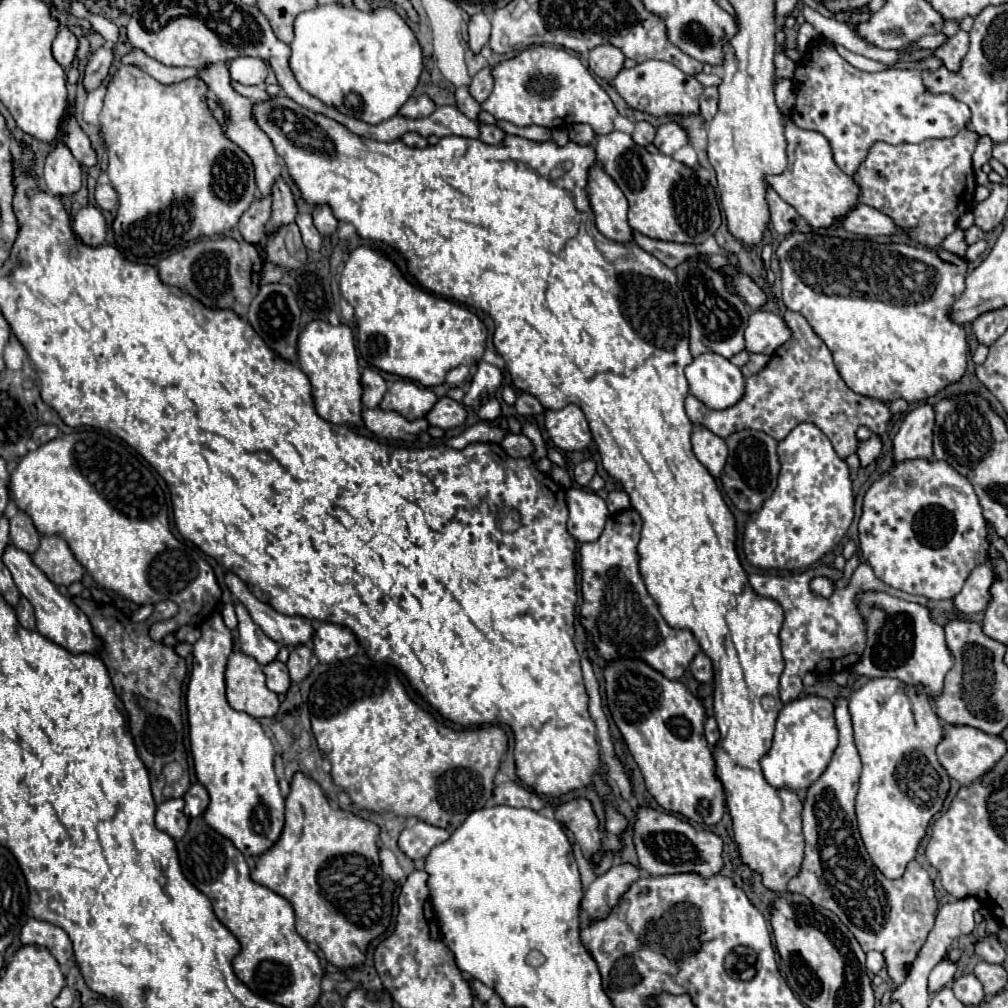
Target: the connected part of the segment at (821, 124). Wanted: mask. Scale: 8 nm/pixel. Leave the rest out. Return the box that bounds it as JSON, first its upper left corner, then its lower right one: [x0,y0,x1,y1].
[791,37,971,175]

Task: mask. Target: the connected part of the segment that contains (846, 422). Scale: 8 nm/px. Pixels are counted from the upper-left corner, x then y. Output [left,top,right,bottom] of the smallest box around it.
[685,309,893,459]

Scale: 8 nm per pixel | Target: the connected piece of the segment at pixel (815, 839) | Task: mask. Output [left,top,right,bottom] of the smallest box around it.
[787,697,935,985]

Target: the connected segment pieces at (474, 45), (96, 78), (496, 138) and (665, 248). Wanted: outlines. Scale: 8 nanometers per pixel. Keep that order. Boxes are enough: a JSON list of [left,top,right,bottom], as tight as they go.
[[469,13,491,53],[83,47,113,93],[479,123,505,145],[633,233,697,269]]

